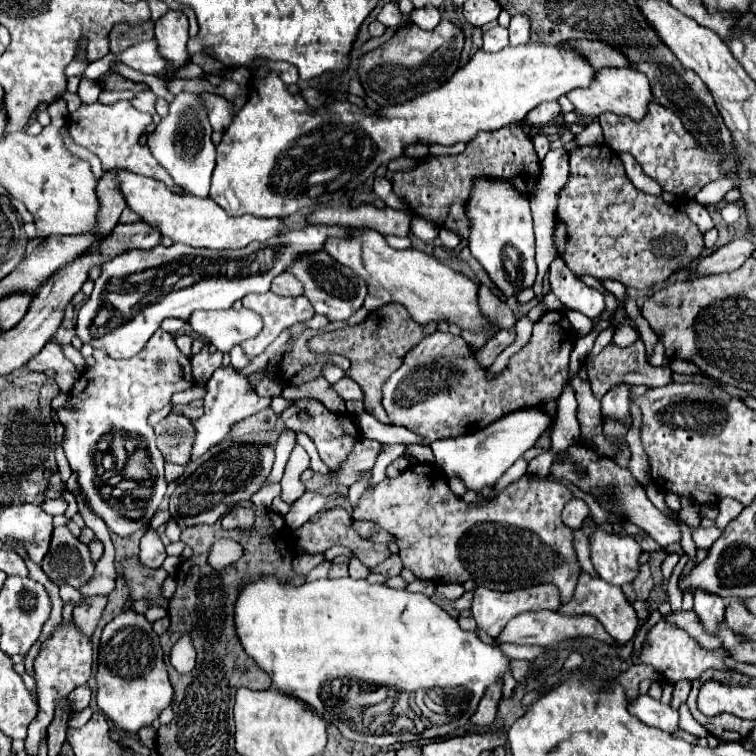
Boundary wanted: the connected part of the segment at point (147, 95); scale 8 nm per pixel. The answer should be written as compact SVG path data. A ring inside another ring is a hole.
M151 90L149 92L141 92L141 112L155 114L155 100L157 100L157 96Z

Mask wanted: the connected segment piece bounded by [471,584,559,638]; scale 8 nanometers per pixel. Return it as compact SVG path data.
M539 584L523 590L513 592L495 592L489 588L475 588L473 596L473 616L481 630L485 630L489 636L497 638L499 632L505 628L505 624L515 618L521 612L539 612L539 610L557 610L559 608L559 590L553 588L553 584Z

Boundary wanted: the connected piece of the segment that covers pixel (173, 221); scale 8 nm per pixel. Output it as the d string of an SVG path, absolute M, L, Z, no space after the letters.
M117 170L119 188L129 204L141 220L159 228L159 232L173 242L183 242L197 248L209 250L227 250L227 248L243 248L253 240L269 240L285 230L285 218L257 218L257 216L239 216L229 218L227 212L215 204L211 198L197 198L191 194L171 192L161 180L153 180L147 176L139 176L127 170Z

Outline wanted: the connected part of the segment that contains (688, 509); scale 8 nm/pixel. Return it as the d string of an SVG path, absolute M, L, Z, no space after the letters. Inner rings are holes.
M685 496L680 497L682 508L679 511L679 517L691 528L698 528L701 519L699 517L700 505L694 504Z

